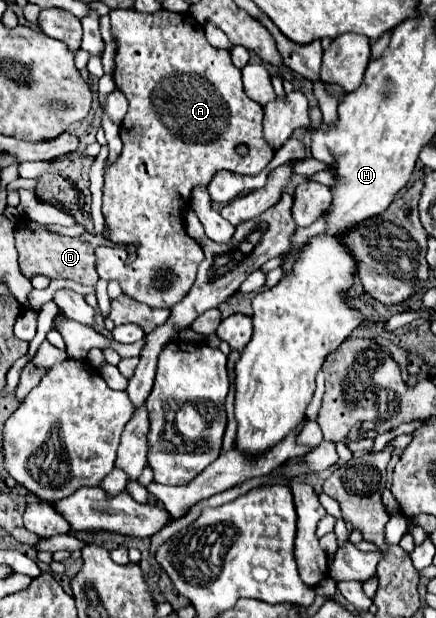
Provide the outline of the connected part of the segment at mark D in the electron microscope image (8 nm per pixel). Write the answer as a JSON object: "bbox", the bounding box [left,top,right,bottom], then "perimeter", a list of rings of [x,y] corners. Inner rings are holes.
{"bbox":[16,223,108,286],"perimeter":[[[30,223],[30,225],[32,229],[16,231],[16,251],[20,255],[20,271],[26,277],[46,275],[46,277],[58,277],[58,279],[74,279],[76,283],[94,286],[98,281],[94,249],[108,243],[102,235],[86,233],[80,237],[62,237],[62,235],[48,233],[44,225],[38,225],[38,223]]]}

